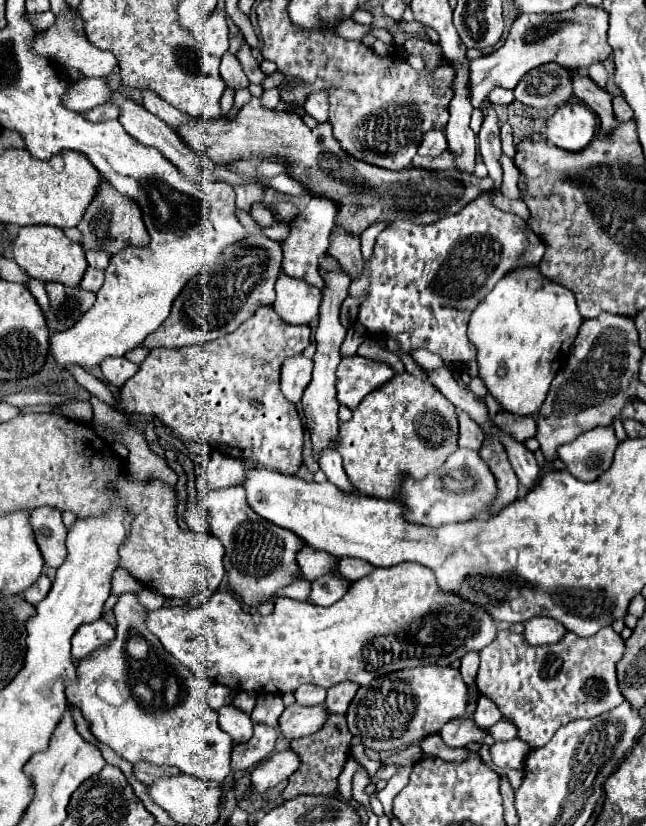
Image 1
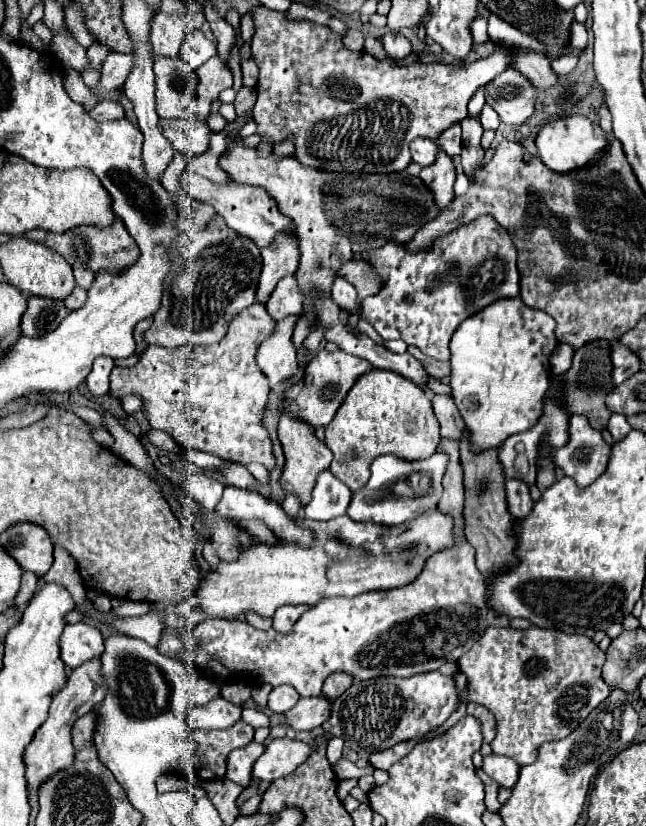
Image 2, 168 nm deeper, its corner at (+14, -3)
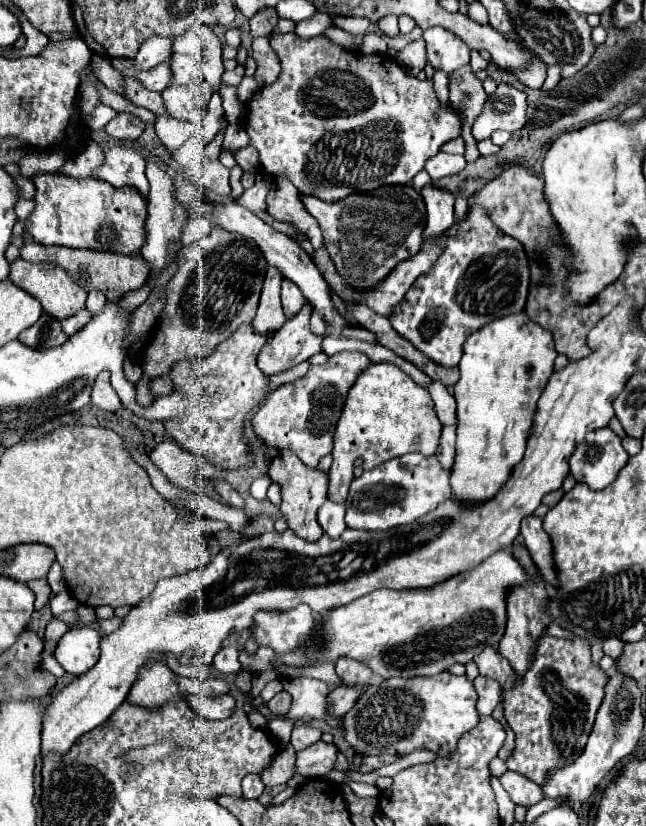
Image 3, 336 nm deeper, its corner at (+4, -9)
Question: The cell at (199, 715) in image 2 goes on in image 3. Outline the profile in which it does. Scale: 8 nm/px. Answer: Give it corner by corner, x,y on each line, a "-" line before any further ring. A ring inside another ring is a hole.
187,694
187,700
189,700
191,708
207,720
229,718
235,710
235,698
231,694
223,694
219,698
205,698
199,694

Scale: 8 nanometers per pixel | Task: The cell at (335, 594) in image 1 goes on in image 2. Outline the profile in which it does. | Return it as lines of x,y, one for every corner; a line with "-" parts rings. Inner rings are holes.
297,604
297,606
281,606
281,608
277,608
277,612
273,614
273,630
277,630
277,632
281,632
281,634
287,634
287,632
291,632
291,628
293,628
293,624
299,620
299,616
307,610
309,606
305,606
305,604

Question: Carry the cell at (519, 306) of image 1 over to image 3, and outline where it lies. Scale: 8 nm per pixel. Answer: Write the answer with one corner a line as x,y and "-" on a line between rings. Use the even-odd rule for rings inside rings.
525,312
519,314
511,314
507,318
499,318
499,322
491,322
487,326
483,326
481,330
477,330
475,334
471,334
471,338
467,338
467,342
463,344
463,358
459,362
459,370
461,370
461,378
455,384
455,400
457,400
457,456
455,456
455,466
453,466
453,474
451,474
451,488
453,488
453,496
463,500
463,502
483,502
493,498
493,494
507,482
513,466
523,458
523,446
527,442
527,438
531,436
533,430
533,420
535,420
535,410
537,410
537,402
551,378
551,374
555,372
555,358
557,358
557,350
555,350
555,340
553,334
549,330
545,330
543,326
531,322
527,318

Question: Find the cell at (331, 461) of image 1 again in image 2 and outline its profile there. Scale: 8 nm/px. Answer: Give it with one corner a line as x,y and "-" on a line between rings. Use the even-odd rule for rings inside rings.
329,470
317,476
317,484
313,488
313,498
305,506
305,516
311,520
333,520
343,516
351,500
351,490
339,482

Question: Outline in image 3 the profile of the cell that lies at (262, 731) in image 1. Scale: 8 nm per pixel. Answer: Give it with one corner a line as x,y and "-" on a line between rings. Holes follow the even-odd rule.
247,774
243,778
243,796
245,798
259,798
263,792
263,782
259,778
259,774

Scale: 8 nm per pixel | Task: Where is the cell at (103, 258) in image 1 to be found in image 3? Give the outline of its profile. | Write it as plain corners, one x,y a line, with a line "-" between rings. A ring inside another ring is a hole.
91,290
89,296
87,296
87,310
95,316
95,314
101,312
101,308
105,306
105,302
107,302
107,298
105,298
103,292
99,292
99,290

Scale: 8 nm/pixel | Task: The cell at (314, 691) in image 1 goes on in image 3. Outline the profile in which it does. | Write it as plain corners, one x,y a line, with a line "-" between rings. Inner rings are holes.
279,692
277,696
273,696
269,702
267,702
267,708
275,714
275,716
285,716
291,708
291,694
289,692

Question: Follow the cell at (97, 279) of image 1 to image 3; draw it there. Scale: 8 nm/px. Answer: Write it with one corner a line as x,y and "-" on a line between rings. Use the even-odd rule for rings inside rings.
83,308
83,310
79,310
79,314
73,314
71,318
61,320
61,324
63,324
65,334
73,336
73,334
75,334
75,332
79,332
79,330
89,322
89,320
91,320
91,312
89,312
87,308

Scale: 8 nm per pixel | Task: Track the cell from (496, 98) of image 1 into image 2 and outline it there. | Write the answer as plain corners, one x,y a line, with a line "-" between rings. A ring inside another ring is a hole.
487,106
481,110
481,126
483,130
497,130
499,126
499,118
497,118
497,112
493,112
493,108
489,110

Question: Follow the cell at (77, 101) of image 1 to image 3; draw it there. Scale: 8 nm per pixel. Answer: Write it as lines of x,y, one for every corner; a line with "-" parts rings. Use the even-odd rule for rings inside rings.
161,36
149,38
139,48
137,56
133,58
133,70
145,72
145,70
151,70
153,66
165,62
169,58
169,54
171,54
171,46
173,46
171,38
161,38

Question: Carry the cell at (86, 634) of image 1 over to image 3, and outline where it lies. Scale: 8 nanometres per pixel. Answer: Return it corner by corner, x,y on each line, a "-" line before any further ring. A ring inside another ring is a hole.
93,626
71,628
55,648
55,658
69,674
83,674
93,668
99,660
101,634

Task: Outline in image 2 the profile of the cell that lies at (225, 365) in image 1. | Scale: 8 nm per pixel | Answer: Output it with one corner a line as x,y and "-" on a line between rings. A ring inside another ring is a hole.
251,304
241,314
233,318
229,330
221,342
211,346
179,346
175,350
167,350
161,346
149,346
145,354
133,368
111,370
111,396
121,398
125,394
141,394
143,396
143,414
149,420
151,428
167,432
175,442
179,442
187,450
201,450
223,460
251,464
259,462
267,470
275,468
275,456
271,450
271,440
267,430
261,426
261,410
265,408
269,394
269,380
257,368
253,356
257,354
257,344
273,332
275,320
267,314
263,304

